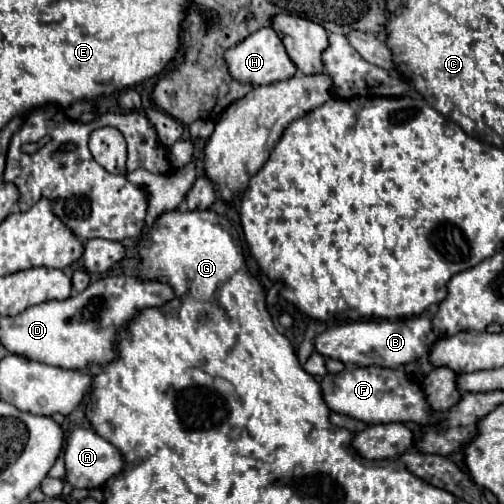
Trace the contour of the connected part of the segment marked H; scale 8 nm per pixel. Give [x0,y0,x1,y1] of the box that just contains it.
[224,27,296,85]

